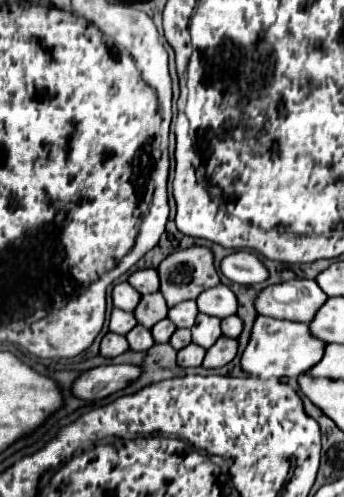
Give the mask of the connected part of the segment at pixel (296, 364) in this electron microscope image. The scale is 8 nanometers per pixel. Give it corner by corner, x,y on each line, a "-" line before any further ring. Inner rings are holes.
261,315
255,321
251,341
241,357
241,369
259,379
299,377
305,373
305,369
311,369
311,365
317,365
323,359
325,347
327,343
317,341
317,337
311,337
307,323
281,321
281,319

